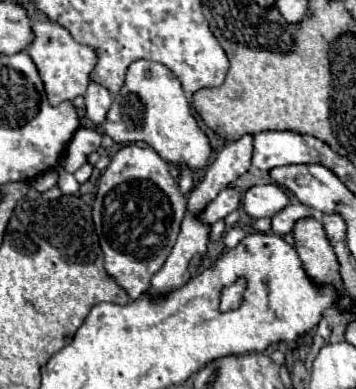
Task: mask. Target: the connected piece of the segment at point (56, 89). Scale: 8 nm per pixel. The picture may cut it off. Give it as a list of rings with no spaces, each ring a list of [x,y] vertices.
[[[34,20],[32,34],[34,34],[34,42],[26,48],[26,52],[30,54],[30,58],[34,60],[40,72],[48,102],[52,106],[58,106],[64,100],[74,100],[76,96],[82,96],[88,88],[90,72],[98,62],[96,50],[92,46],[78,44],[64,26],[52,20]]]

